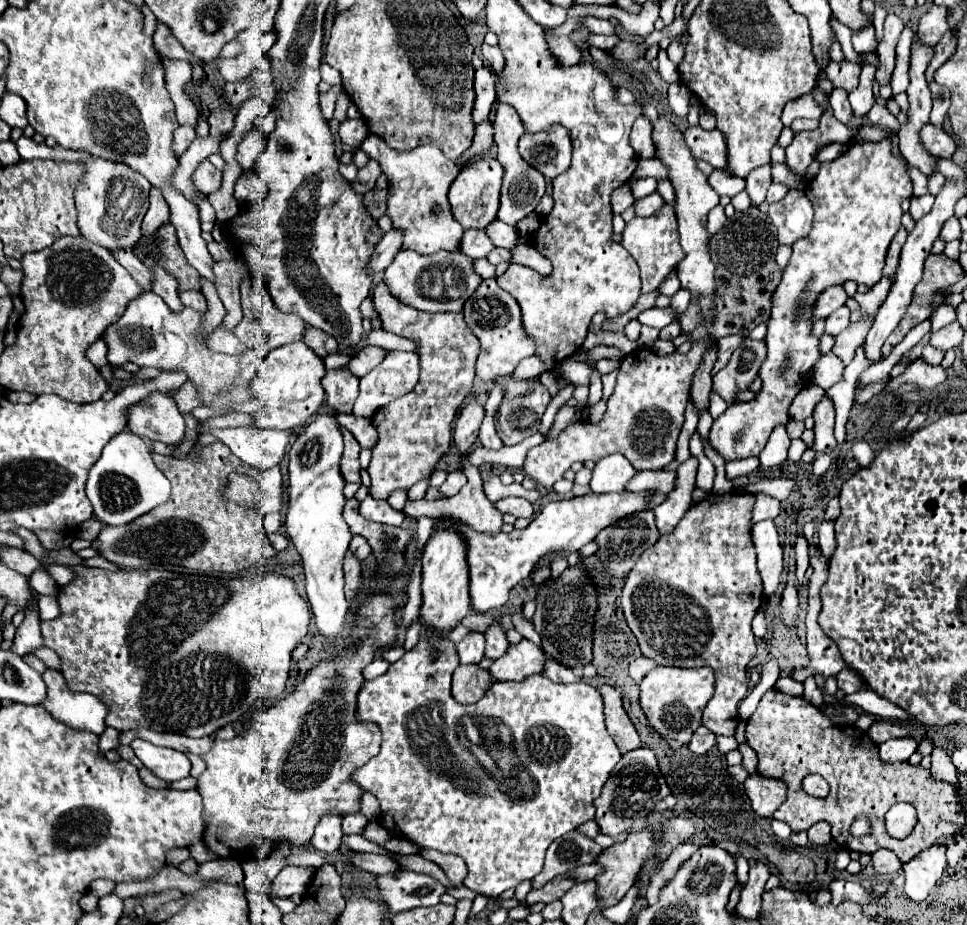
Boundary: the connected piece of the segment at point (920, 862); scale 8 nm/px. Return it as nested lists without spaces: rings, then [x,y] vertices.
[[[934,844],[922,850],[914,860],[904,864],[904,892],[908,898],[920,902],[928,896],[930,888],[942,876],[946,868],[946,848],[942,844]]]

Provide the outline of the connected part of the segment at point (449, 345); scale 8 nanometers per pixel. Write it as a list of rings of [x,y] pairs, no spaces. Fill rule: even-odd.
[[[384,282],[374,288],[372,302],[382,320],[382,328],[416,342],[416,354],[420,356],[420,380],[414,390],[392,400],[372,416],[372,424],[378,428],[378,442],[368,466],[372,478],[370,494],[374,498],[388,498],[392,490],[410,488],[430,476],[446,454],[452,442],[452,424],[458,410],[472,394],[474,364],[480,344],[460,312],[430,314],[416,310],[392,296]]]

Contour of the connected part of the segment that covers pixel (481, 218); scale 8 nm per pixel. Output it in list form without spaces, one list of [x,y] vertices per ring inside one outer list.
[[[482,156],[460,168],[460,174],[448,190],[448,202],[452,206],[452,216],[462,228],[486,228],[498,210],[498,194],[502,184],[502,164],[494,158]]]

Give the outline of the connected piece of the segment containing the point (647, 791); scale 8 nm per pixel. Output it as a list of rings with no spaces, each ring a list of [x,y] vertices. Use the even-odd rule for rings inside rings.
[[[640,746],[636,750],[626,752],[620,758],[620,762],[614,766],[608,782],[602,788],[602,794],[594,802],[594,808],[596,808],[594,820],[602,834],[616,838],[618,834],[630,830],[638,820],[646,818],[656,808],[656,804],[662,802],[668,794],[670,794],[670,788],[666,784],[666,778],[660,772],[656,754],[650,748]]]

